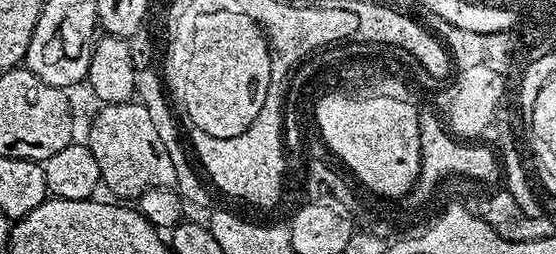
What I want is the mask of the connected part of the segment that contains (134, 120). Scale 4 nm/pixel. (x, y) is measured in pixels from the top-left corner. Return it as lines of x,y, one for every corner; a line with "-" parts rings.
141,101
108,103
101,110
102,112
95,117
94,124
90,127
90,139
88,138
92,157
96,157
96,165
100,165
101,186
107,187
114,194
111,196
118,201
137,200
138,196
143,195
148,189
173,188
178,182
176,165
172,165
172,157
168,157
164,140
160,138
156,124

